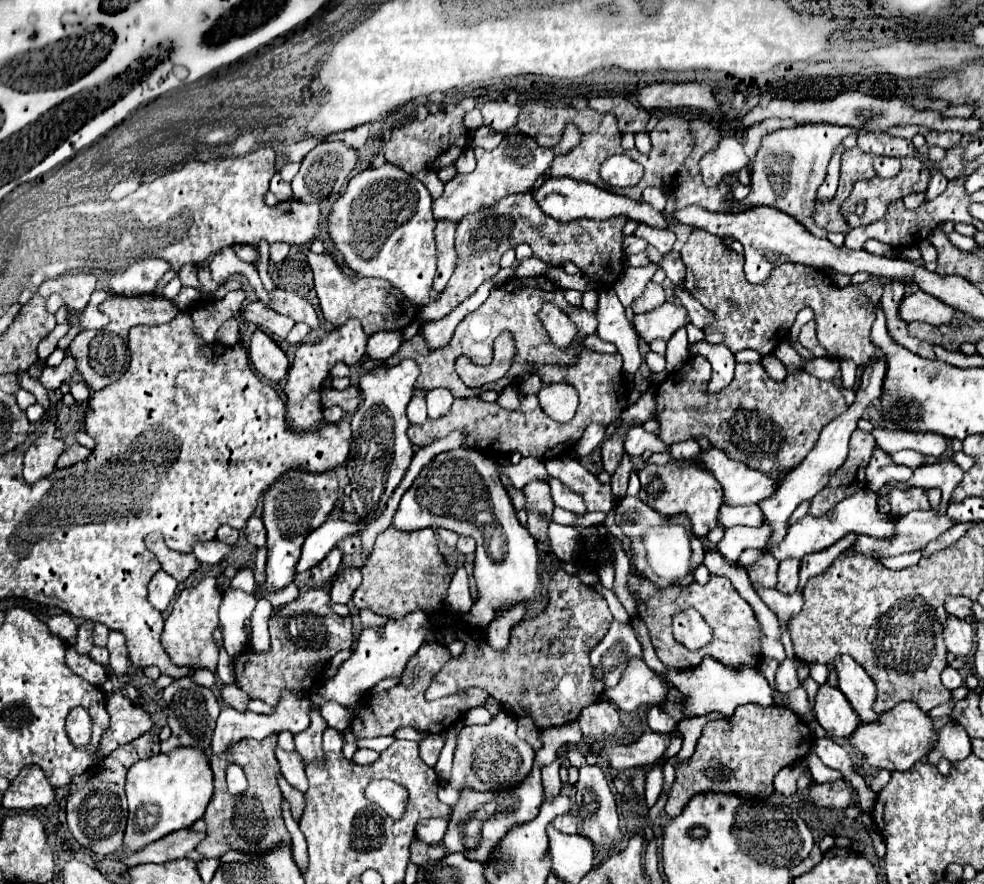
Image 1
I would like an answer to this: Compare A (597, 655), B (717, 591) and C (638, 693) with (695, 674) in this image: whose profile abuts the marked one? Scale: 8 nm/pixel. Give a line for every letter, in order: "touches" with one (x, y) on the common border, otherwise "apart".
A: touches (637, 638)
B: touches (691, 667)
C: touches (656, 672)

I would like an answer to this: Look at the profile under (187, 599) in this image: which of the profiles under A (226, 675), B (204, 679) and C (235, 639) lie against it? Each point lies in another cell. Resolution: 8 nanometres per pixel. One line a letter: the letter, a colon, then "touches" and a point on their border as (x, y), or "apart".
A: touches (218, 647)
B: touches (206, 669)
C: touches (218, 610)

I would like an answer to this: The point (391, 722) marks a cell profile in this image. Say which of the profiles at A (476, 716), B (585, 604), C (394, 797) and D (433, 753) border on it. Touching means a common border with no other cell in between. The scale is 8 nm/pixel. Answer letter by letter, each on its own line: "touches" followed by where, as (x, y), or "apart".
A: touches (470, 709)
B: touches (454, 693)
C: apart
D: touches (434, 734)

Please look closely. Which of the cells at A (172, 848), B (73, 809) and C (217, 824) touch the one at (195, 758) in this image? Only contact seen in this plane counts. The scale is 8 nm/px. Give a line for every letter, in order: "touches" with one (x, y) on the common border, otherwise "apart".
A: touches (156, 840)
B: touches (126, 796)
C: touches (213, 785)

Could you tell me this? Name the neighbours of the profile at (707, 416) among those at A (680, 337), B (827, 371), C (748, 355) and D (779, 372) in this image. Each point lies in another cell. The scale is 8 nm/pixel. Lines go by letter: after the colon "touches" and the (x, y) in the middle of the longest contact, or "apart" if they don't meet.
A: touches (682, 366)
B: touches (816, 376)
C: touches (747, 363)
D: touches (769, 375)

